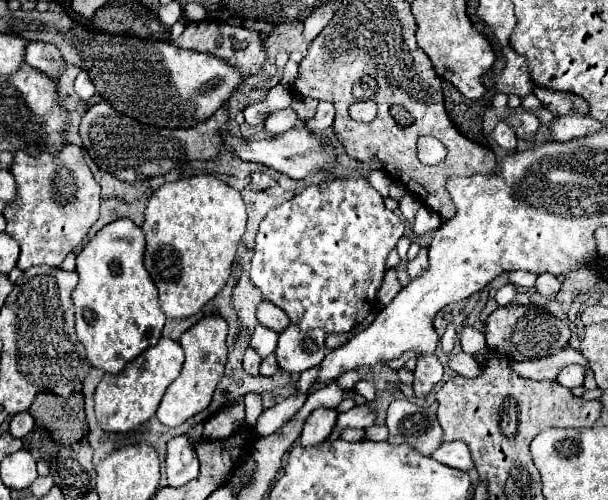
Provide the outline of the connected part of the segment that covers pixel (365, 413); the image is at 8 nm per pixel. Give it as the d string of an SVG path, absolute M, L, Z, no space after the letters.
M366 402L366 404L360 404L360 406L354 406L350 412L346 414L338 414L338 422L336 422L336 428L334 428L334 436L330 436L328 442L336 440L338 438L338 432L342 428L370 428L376 420L376 414L372 412L372 404Z

